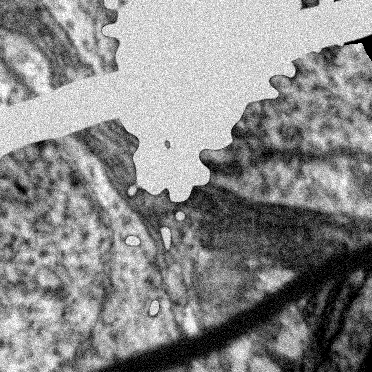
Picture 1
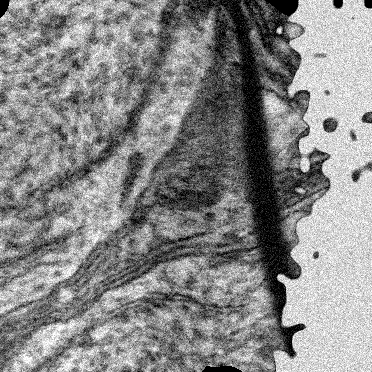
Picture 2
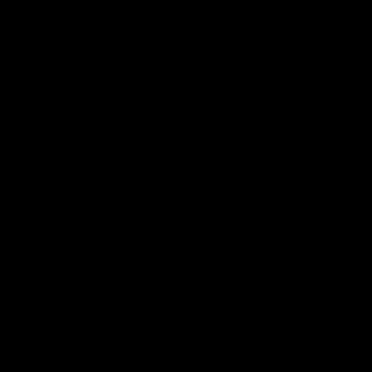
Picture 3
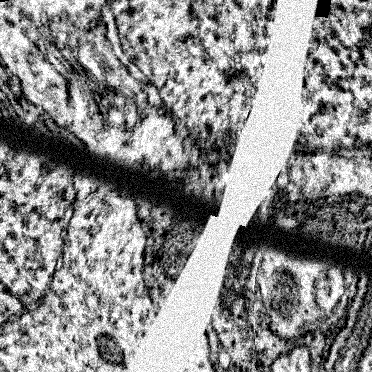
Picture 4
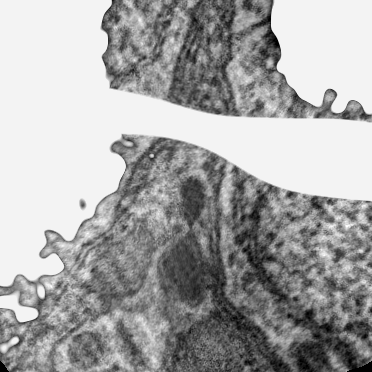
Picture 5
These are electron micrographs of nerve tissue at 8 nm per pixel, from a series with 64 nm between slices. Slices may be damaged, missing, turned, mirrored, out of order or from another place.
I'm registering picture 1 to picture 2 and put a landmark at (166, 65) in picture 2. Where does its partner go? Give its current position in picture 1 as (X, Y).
(314, 167)

